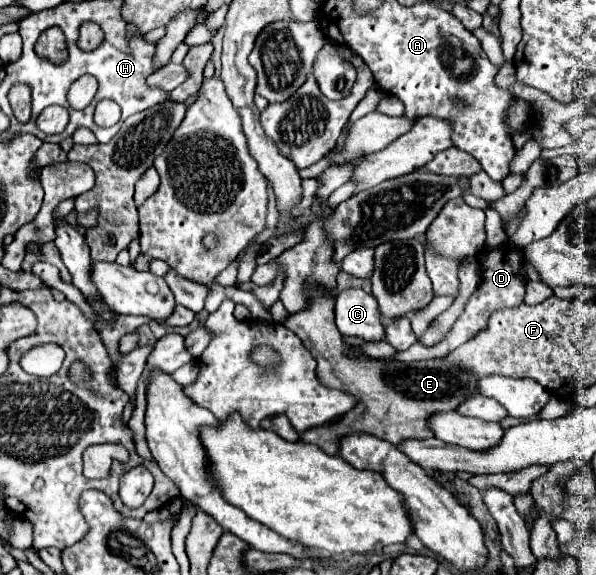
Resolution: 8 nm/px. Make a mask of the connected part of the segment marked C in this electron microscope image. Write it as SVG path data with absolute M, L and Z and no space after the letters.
M346 288L336 296L336 326L344 336L360 336L368 342L384 338L378 302L362 288Z

